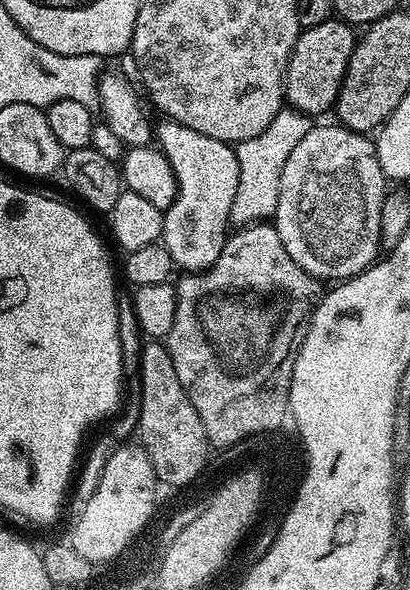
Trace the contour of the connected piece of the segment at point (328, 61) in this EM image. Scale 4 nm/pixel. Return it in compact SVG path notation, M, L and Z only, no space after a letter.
M331 19L311 29L302 29L286 68L285 104L307 115L326 113L329 109L331 112L346 78L346 68L355 44L355 30L341 19Z

